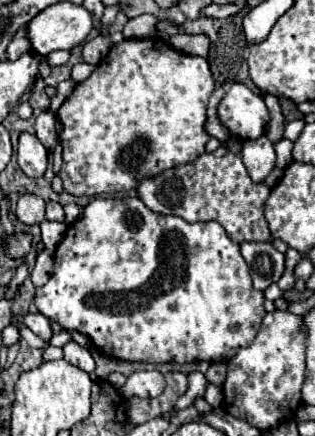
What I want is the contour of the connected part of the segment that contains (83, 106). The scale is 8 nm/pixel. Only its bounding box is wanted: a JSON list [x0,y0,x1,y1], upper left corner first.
[57,36,215,196]

